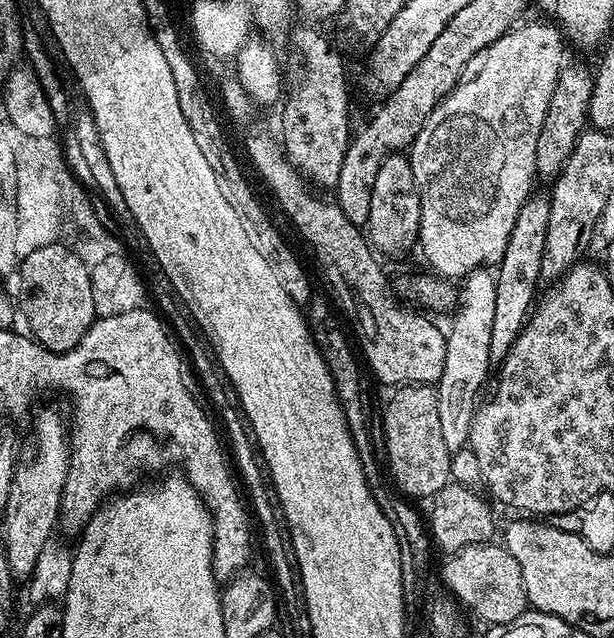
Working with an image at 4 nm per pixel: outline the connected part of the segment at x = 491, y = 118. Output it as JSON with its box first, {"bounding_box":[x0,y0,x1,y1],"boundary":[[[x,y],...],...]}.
{"bounding_box":[408,22,567,280],"boundary":[[[522,22],[485,48],[481,68],[474,73],[473,79],[466,78],[458,83],[457,88],[441,100],[408,148],[411,173],[421,193],[419,248],[426,261],[433,267],[441,267],[440,274],[450,280],[460,280],[486,265],[500,263],[515,217],[519,217],[519,209],[523,209],[534,190],[539,129],[543,129],[551,93],[555,93],[557,78],[567,59],[563,32],[560,26],[550,23]]]}

